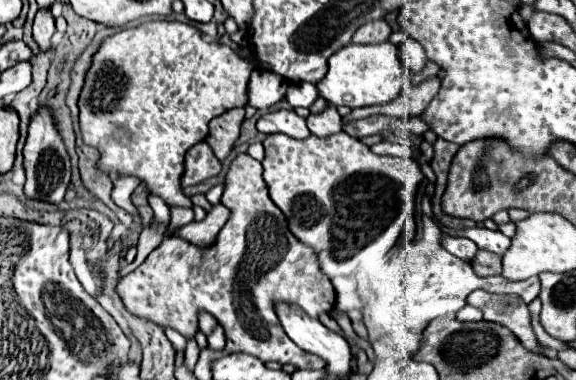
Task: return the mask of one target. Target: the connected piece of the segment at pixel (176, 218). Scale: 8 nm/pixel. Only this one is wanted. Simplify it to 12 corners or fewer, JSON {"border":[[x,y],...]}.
{"border":[[170,206],[170,226],[178,228],[192,222],[190,208]]}

